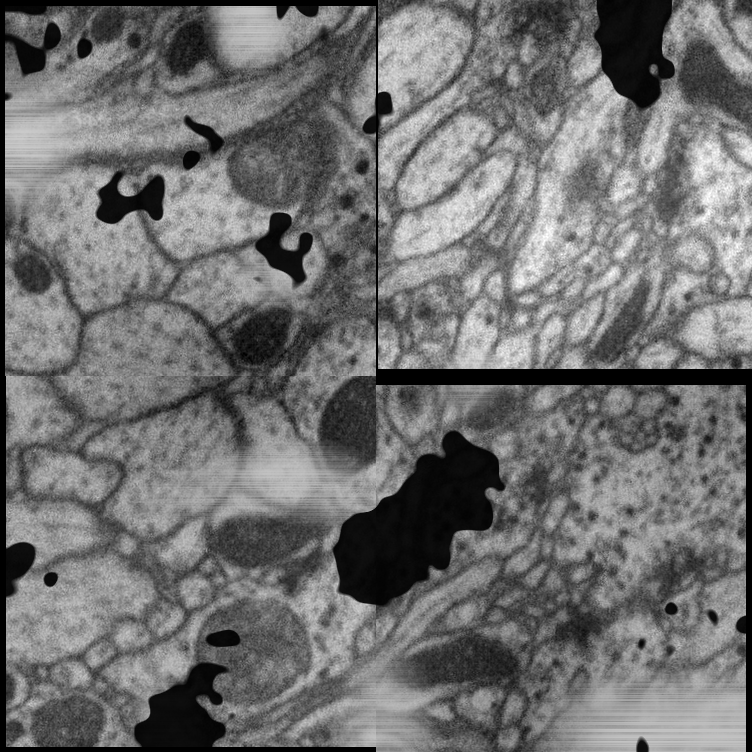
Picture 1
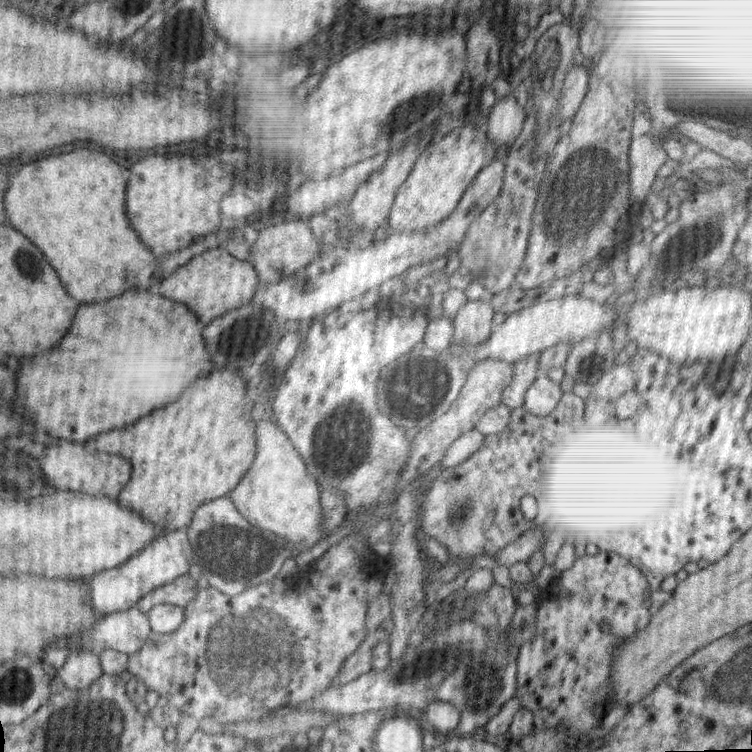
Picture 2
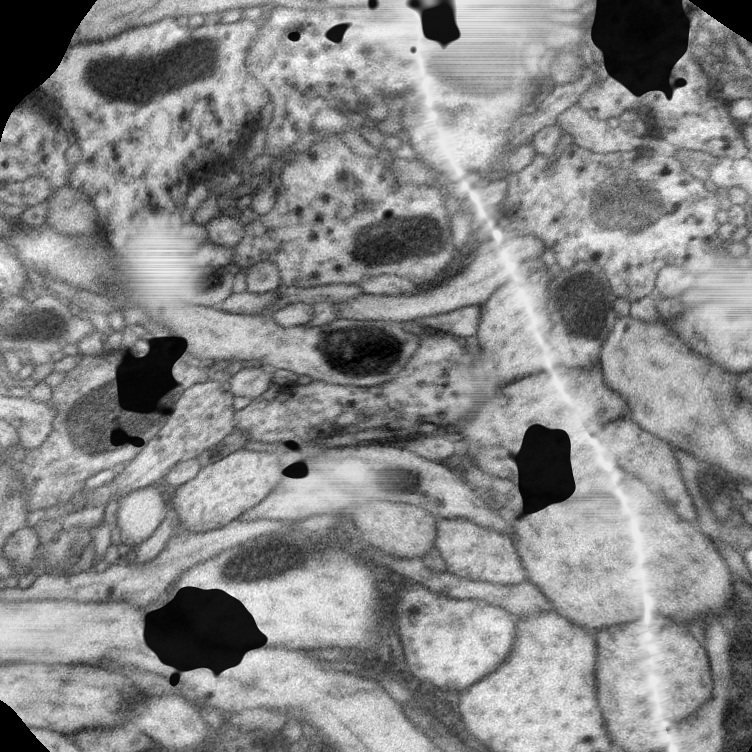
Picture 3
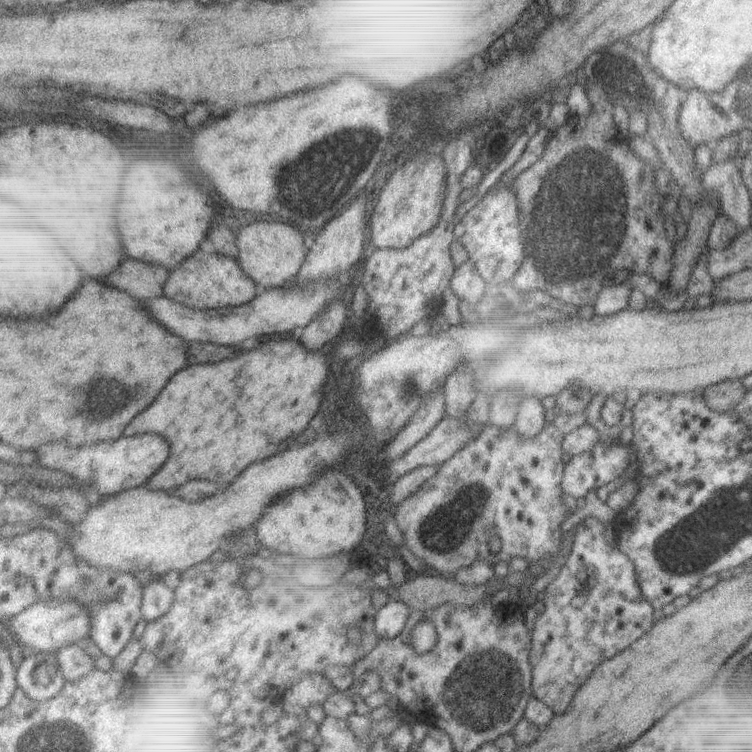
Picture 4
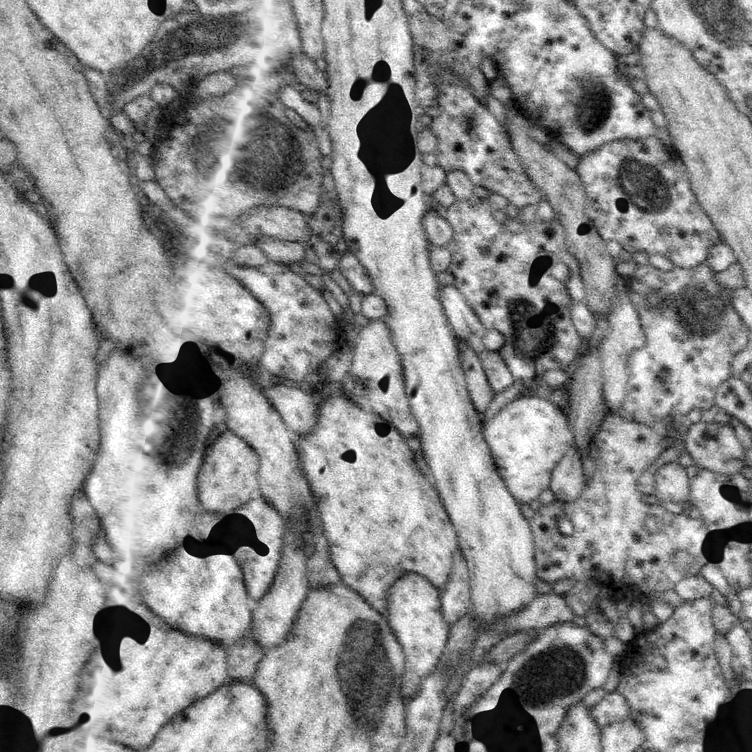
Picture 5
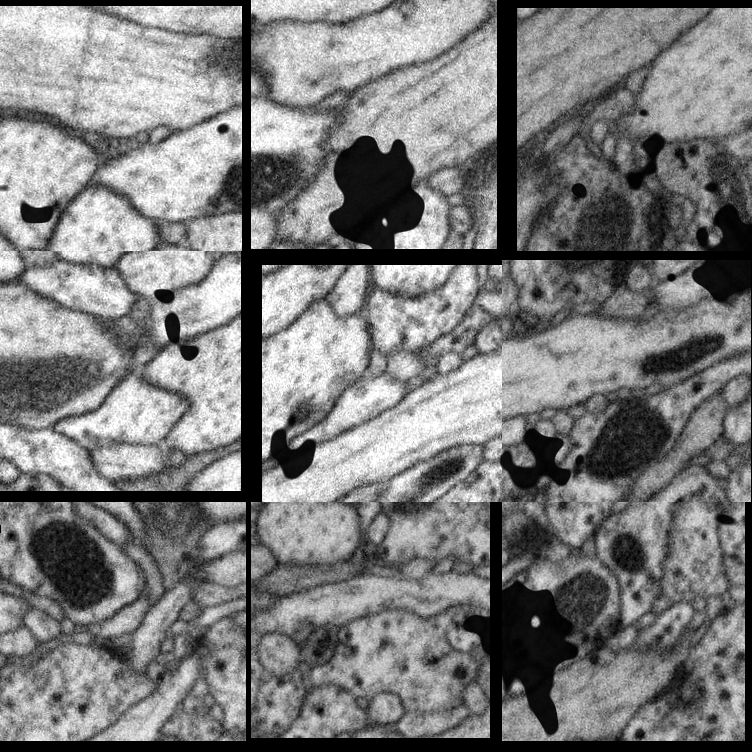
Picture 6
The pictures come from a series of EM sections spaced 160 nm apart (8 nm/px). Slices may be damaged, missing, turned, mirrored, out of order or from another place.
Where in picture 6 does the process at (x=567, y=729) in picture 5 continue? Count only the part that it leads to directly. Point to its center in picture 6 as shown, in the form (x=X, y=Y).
(x=0, y=613)

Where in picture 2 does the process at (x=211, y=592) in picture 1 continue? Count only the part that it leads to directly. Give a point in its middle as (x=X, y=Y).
(x=180, y=594)

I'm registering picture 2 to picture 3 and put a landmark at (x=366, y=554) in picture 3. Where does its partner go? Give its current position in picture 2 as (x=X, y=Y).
(x=280, y=210)

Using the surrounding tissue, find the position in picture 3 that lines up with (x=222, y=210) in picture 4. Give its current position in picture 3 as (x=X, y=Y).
(x=416, y=602)

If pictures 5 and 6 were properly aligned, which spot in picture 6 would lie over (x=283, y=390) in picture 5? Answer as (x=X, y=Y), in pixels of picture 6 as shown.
(x=354, y=297)

